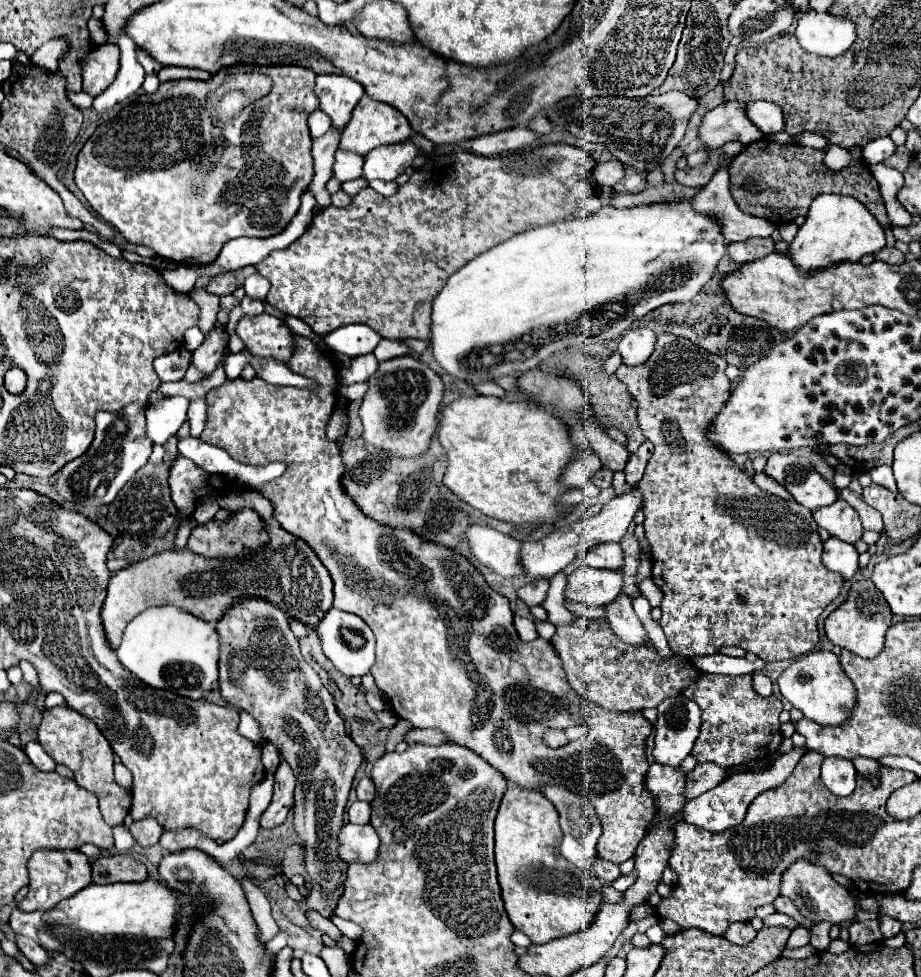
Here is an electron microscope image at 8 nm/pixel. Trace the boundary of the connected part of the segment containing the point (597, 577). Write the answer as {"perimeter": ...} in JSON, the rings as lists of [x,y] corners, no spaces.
{"perimeter":[[[582,566],[568,576],[564,598],[582,606],[606,606],[620,594],[622,578],[624,574],[616,570],[608,572]]]}

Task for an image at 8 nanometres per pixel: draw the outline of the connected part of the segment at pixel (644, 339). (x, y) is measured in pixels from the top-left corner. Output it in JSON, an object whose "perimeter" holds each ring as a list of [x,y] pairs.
{"perimeter":[[[648,328],[628,330],[618,342],[618,352],[622,356],[622,362],[626,366],[644,364],[654,352],[654,342],[656,342],[656,334]]]}

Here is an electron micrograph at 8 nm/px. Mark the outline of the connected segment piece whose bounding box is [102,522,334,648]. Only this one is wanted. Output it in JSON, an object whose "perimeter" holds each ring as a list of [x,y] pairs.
{"perimeter":[[[276,522],[276,524],[268,524],[268,542],[262,548],[250,552],[246,558],[218,560],[218,558],[198,556],[190,550],[166,550],[166,552],[154,554],[150,558],[144,558],[120,572],[114,572],[110,578],[106,602],[102,606],[102,620],[104,620],[104,630],[110,640],[110,646],[118,648],[126,624],[138,612],[142,612],[146,608],[170,604],[170,606],[178,606],[202,620],[218,622],[220,616],[226,612],[226,608],[232,608],[238,600],[244,600],[250,596],[264,598],[264,600],[276,604],[288,618],[300,620],[306,626],[316,626],[326,616],[326,612],[332,608],[332,598],[334,598],[332,578],[330,578],[328,570],[322,566],[322,562],[318,560],[318,556],[312,552],[312,548],[308,544],[304,544],[304,540],[286,532]]]}

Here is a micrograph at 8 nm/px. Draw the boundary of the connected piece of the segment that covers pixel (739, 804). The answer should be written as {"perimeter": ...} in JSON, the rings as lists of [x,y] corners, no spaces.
{"perimeter":[[[806,746],[802,748],[792,748],[792,752],[788,754],[782,754],[778,756],[768,770],[764,772],[740,772],[740,774],[732,774],[728,778],[724,778],[716,788],[712,788],[710,792],[704,792],[702,796],[694,798],[694,800],[688,800],[686,806],[684,806],[684,822],[688,824],[694,824],[698,828],[704,828],[704,830],[710,830],[714,834],[718,832],[724,832],[728,828],[734,828],[738,826],[744,816],[746,816],[746,810],[750,806],[750,802],[758,796],[758,792],[764,792],[768,788],[774,788],[778,784],[782,784],[794,770],[794,766],[798,764],[800,756],[806,754]]]}

